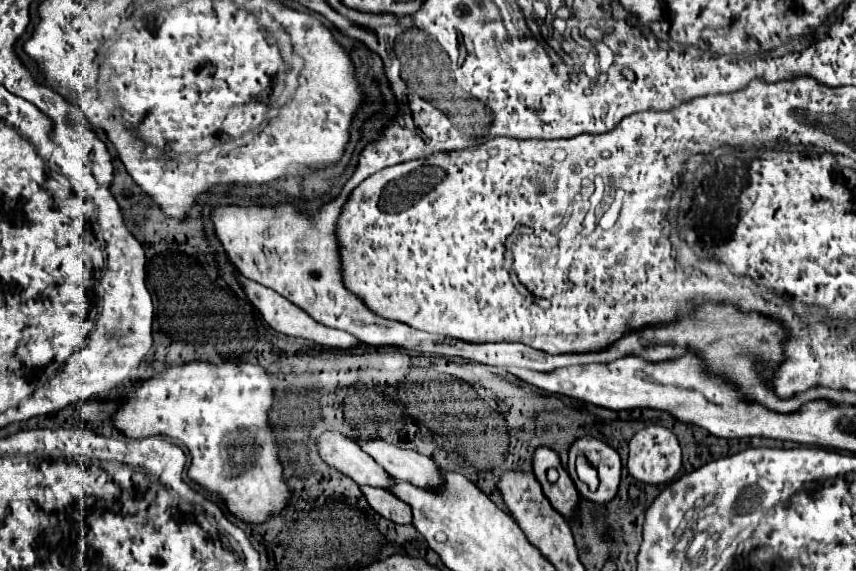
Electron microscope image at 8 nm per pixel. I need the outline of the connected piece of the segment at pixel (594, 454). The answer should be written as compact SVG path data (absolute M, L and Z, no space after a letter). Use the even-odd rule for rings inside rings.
M585 436L571 446L568 455L567 472L573 480L579 494L595 504L607 504L615 498L621 478L621 458L619 454L607 446L605 442ZM585 456L585 460L597 470L599 488L591 492L586 484L582 484L576 473L576 459Z

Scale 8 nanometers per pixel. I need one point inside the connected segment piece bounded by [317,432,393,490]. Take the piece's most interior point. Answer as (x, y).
(336, 449)

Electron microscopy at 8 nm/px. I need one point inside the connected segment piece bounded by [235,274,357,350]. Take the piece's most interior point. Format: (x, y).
(279, 313)

